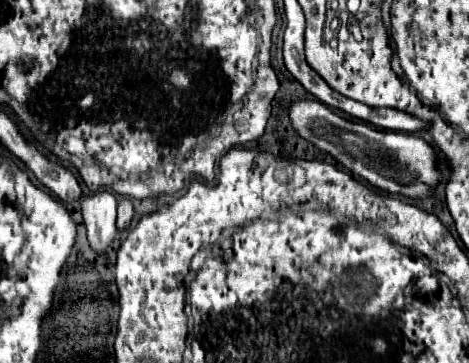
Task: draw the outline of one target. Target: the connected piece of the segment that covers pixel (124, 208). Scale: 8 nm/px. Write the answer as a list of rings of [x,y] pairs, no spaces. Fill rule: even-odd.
[[[120,200],[118,202],[118,230],[124,230],[124,228],[128,228],[128,224],[130,224],[130,220],[132,220],[132,214],[134,214],[134,210],[132,210],[132,202],[130,200]]]

